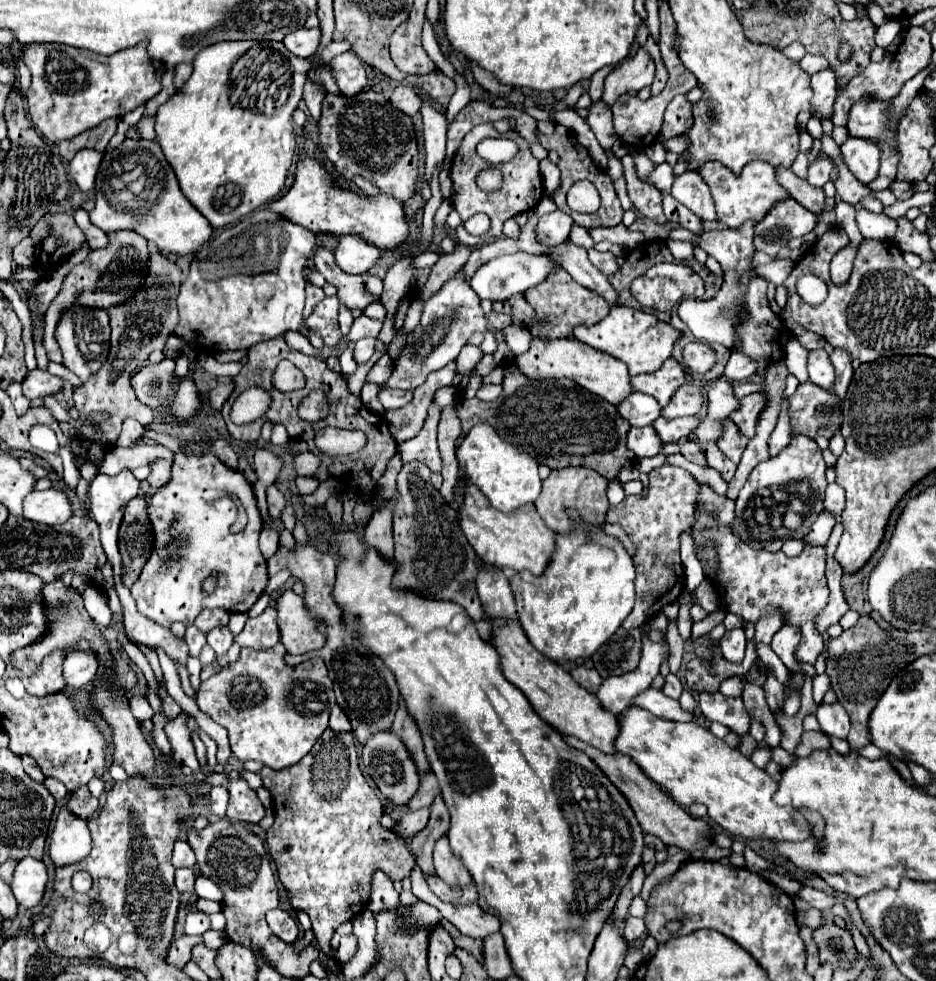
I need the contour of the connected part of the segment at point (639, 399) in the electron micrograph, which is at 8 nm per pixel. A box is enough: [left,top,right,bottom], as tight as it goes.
[618,392,662,426]

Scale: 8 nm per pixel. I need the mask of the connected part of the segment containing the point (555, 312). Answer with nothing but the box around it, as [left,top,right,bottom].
[524,268,610,340]

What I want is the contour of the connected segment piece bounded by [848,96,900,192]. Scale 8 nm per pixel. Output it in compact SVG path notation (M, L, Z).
M862 96L850 110L848 132L852 138L870 138L880 150L880 174L868 184L870 190L886 190L896 180L896 168L900 154L896 154L896 128L898 122L888 116L890 100L878 100L872 96Z

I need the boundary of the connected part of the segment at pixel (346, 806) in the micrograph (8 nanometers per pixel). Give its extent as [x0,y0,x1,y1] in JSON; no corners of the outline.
[260,728,416,964]

